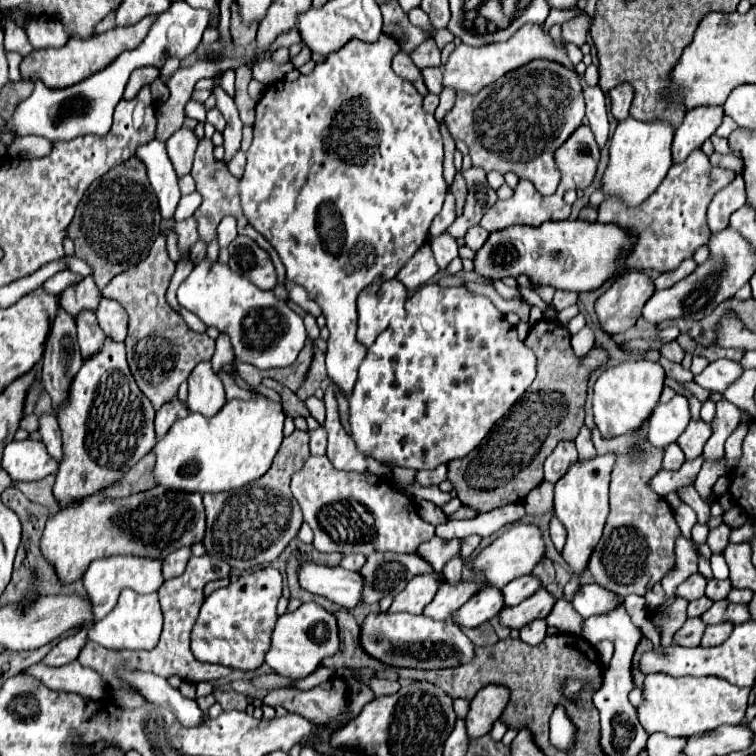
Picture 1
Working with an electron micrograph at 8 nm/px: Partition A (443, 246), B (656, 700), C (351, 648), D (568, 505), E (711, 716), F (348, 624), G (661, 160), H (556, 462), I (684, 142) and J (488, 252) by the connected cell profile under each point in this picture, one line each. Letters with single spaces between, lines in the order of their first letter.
A
B E
C F
D
G
H
I
J

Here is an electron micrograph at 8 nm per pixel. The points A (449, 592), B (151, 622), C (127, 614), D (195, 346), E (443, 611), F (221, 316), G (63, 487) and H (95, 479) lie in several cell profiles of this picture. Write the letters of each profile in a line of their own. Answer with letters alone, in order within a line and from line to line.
A E
B C
D
F
G H

